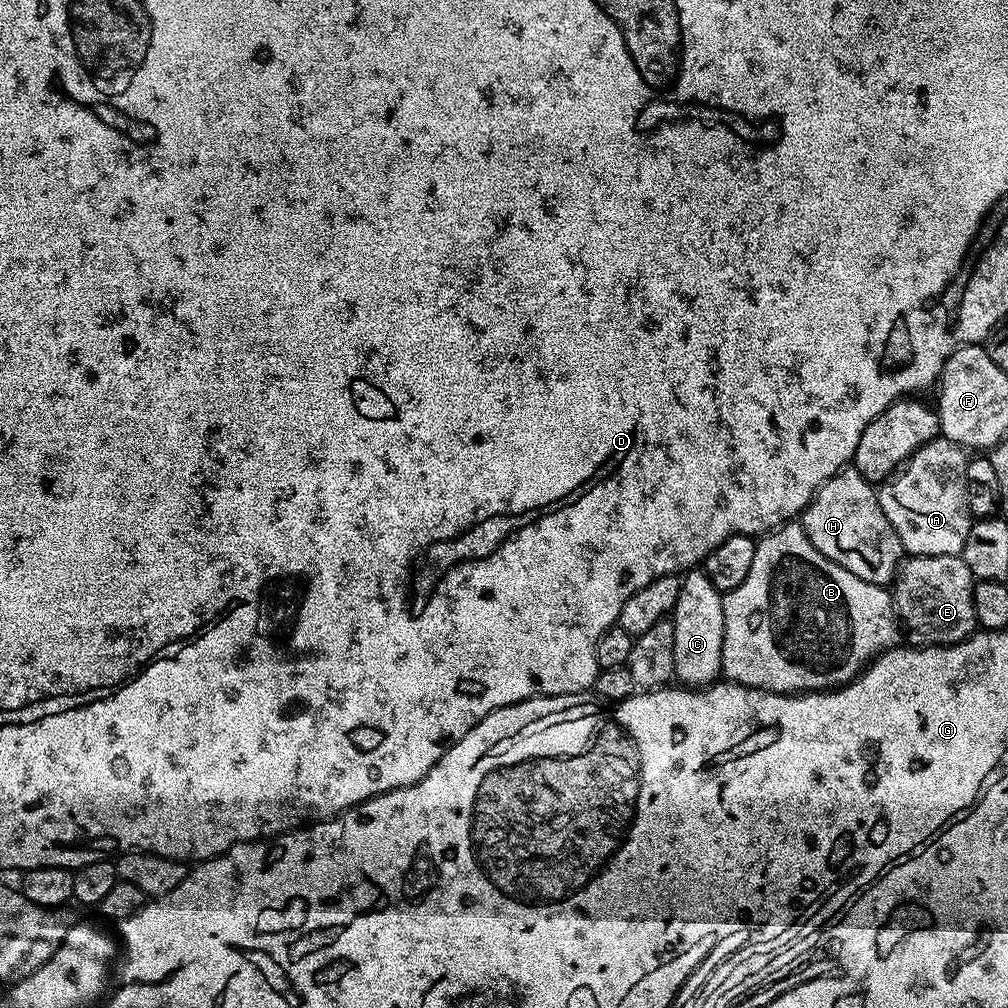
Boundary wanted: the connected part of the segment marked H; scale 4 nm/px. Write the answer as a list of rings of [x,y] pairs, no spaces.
[[[852,466],[834,474],[816,492],[816,497],[804,507],[802,527],[812,545],[826,558],[871,584],[891,585],[906,556],[894,526],[890,526],[890,518],[882,510],[873,481]]]

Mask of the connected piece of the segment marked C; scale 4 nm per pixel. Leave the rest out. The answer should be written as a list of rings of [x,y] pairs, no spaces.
[[[702,570],[683,573],[678,602],[670,617],[674,626],[675,679],[689,688],[703,688],[721,675],[724,641],[724,596]]]

